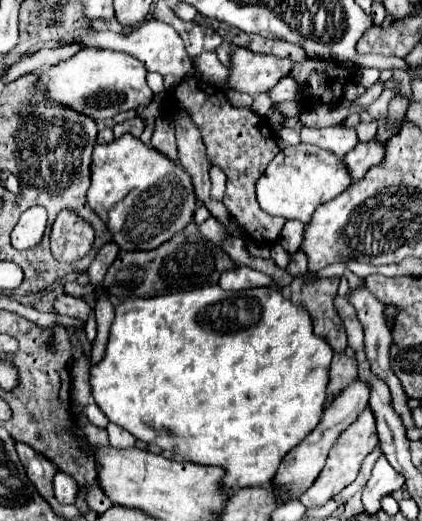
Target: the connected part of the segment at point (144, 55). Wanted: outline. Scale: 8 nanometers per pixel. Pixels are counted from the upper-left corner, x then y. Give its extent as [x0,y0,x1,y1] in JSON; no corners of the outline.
[79,18,195,79]

